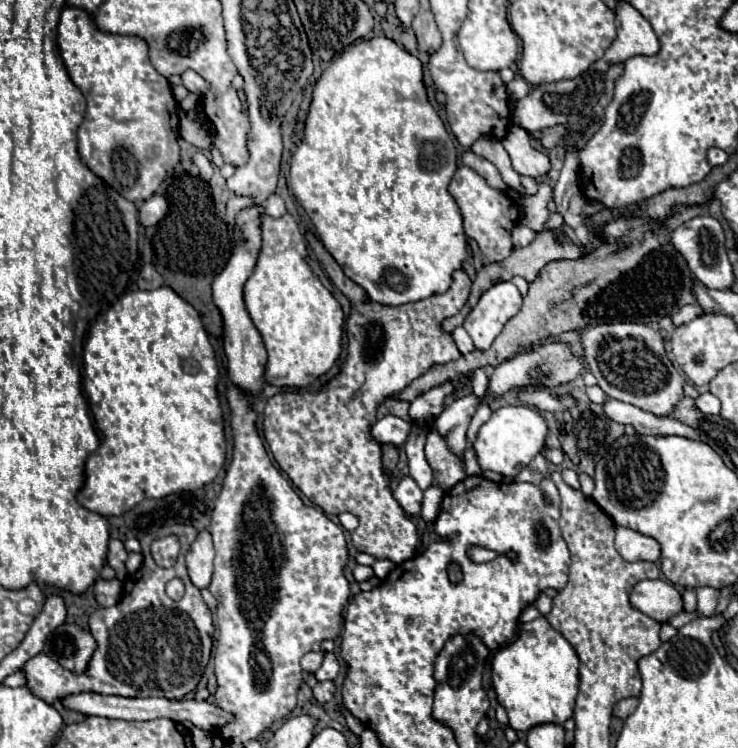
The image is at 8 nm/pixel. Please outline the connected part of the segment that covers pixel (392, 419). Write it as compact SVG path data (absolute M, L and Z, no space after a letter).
M384 416L370 428L370 436L378 444L392 444L400 448L412 434L412 428L412 424L398 416Z

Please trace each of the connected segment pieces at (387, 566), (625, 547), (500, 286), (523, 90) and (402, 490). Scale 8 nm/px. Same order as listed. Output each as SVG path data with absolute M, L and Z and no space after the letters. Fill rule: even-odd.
M379 560L372 565L372 569L374 570L374 574L381 581L388 576L388 574L396 567L396 565L389 560Z
M617 526L615 534L615 548L624 560L628 560L628 562L638 562L638 560L656 562L660 558L660 546L654 538L644 536L640 532L624 528L624 526Z
M498 282L486 290L478 304L464 320L464 328L474 340L474 346L484 350L502 332L506 320L518 314L522 306L522 294L512 282Z
M516 78L516 80L512 80L512 82L508 84L508 94L510 94L510 98L514 98L514 100L524 98L529 94L529 91L529 85L526 84L526 80L522 80L522 78Z
M410 476L400 480L400 484L398 484L396 492L394 492L394 498L398 500L398 504L402 506L402 510L408 516L412 516L412 518L420 516L420 510L422 510L422 490L418 488L418 484Z

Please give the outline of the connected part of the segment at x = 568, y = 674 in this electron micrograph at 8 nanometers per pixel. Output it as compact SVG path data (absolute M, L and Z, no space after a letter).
M542 614L532 622L520 624L516 638L498 650L492 662L494 690L508 712L510 726L516 732L528 732L538 724L564 724L574 712L578 694L578 656L574 648Z

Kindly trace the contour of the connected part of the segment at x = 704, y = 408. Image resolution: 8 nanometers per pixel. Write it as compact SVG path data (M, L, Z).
M702 392L702 394L694 400L694 404L696 404L696 408L698 408L700 412L704 412L704 414L720 414L720 400L718 400L714 394L710 394L710 392Z

